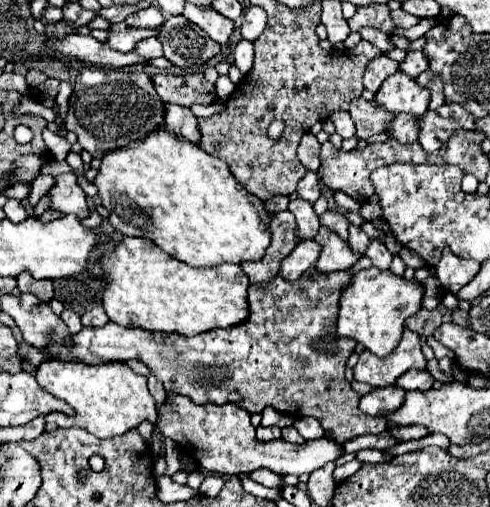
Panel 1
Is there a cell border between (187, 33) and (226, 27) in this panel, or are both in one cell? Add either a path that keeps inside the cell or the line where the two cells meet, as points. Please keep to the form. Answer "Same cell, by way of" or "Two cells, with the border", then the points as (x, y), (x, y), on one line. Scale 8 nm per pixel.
Two cells, with the border (182, 14), (188, 21), (191, 21), (194, 25), (208, 33), (212, 41), (216, 41), (218, 45), (223, 46)

